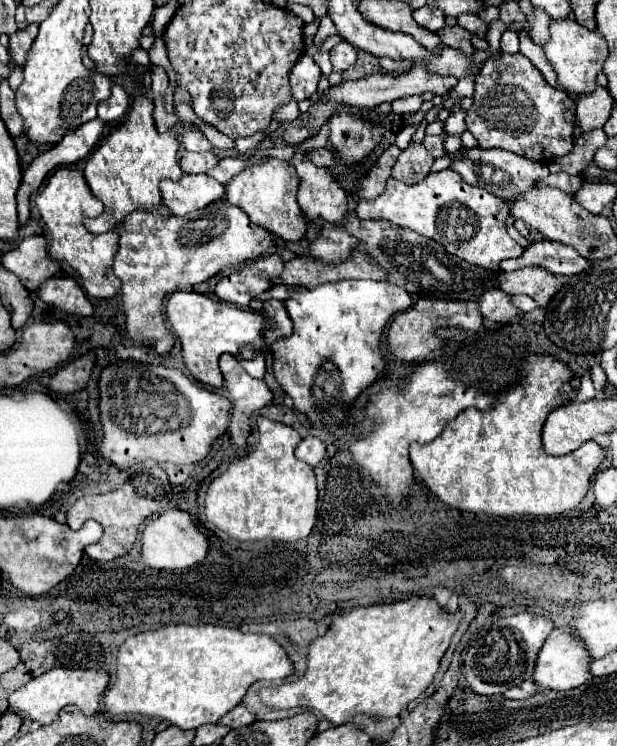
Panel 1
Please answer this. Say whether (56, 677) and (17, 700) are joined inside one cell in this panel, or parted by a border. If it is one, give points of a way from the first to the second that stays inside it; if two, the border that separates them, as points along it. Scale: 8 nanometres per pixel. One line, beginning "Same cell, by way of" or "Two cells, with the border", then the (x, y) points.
Same cell, by way of (36, 689)

